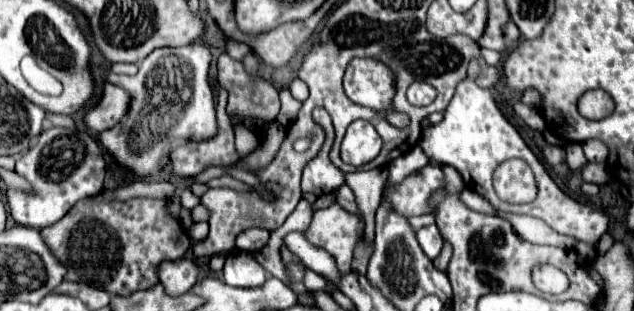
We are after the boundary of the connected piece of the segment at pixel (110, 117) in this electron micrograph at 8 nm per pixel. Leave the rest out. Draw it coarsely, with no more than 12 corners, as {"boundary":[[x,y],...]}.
{"boundary":[[104,83],[102,97],[84,113],[88,131],[114,127],[128,107],[128,93]]}

